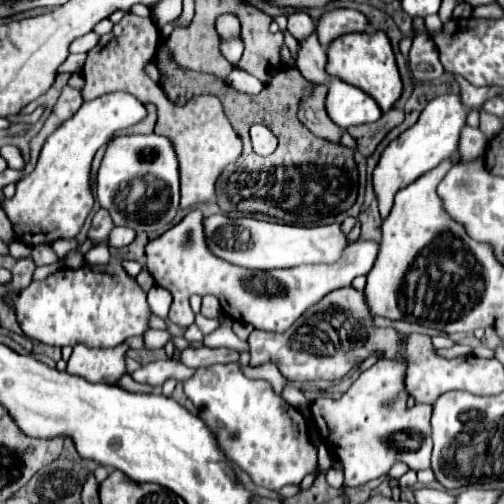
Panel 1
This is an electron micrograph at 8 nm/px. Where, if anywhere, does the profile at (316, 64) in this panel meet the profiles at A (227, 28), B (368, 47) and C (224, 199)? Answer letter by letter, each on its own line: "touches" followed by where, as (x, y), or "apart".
A: apart
B: touches (326, 64)
C: touches (303, 75)

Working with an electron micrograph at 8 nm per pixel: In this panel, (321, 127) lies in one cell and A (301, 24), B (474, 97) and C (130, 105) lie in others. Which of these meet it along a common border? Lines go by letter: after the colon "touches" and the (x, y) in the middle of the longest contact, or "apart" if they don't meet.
A: apart
B: apart
C: apart

